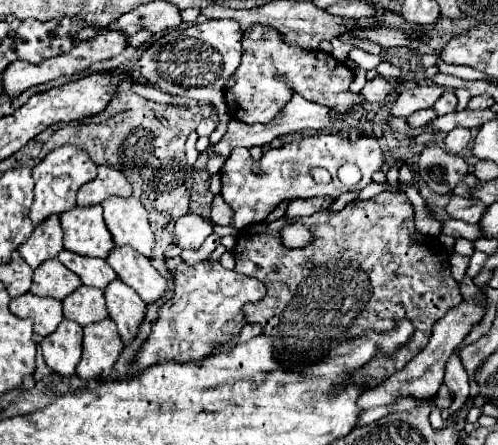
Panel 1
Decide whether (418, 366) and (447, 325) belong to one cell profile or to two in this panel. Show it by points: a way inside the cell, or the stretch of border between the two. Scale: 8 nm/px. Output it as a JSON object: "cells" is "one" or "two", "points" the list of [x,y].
{"cells":"one","points":[[432,346]]}

